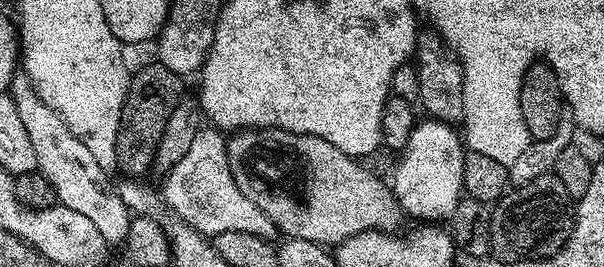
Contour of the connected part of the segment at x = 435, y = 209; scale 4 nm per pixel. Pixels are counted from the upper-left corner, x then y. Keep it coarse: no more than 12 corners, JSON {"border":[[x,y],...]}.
{"border":[[424,119],[398,154],[408,218],[443,223],[463,188],[464,142]]}

